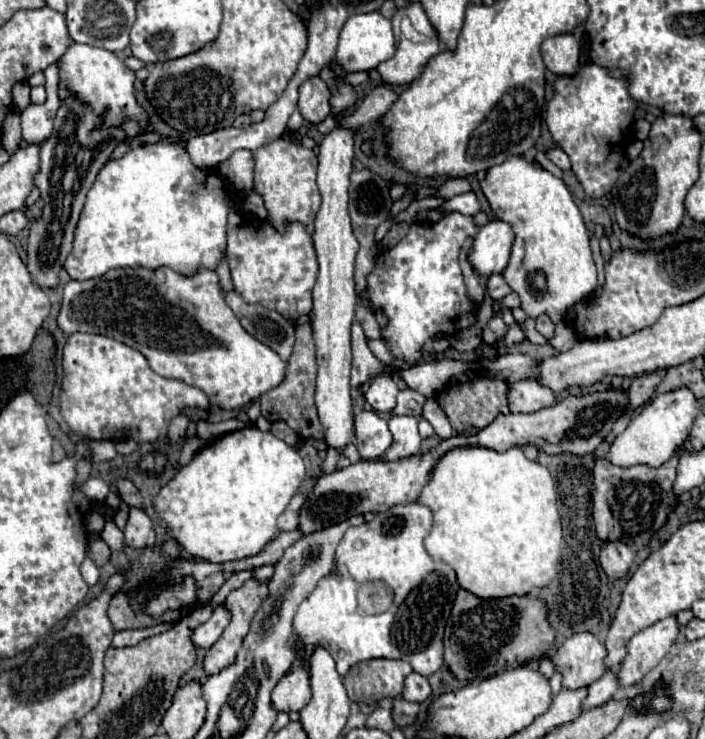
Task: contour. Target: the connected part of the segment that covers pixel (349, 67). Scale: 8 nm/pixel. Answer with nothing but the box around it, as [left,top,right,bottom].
[334,12,396,72]

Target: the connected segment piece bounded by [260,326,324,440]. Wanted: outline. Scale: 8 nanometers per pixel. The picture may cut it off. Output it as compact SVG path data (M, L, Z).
M296 328L296 352L290 356L288 360L288 376L284 378L284 382L272 390L268 390L262 398L262 416L268 422L276 422L276 420L284 420L298 436L302 438L314 438L314 440L324 440L324 430L320 428L320 420L318 420L318 412L316 412L316 404L314 404L314 388L316 388L316 356L312 352L312 334L310 328Z

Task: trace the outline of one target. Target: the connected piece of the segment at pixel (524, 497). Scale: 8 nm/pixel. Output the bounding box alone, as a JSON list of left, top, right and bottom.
[418,446,562,598]

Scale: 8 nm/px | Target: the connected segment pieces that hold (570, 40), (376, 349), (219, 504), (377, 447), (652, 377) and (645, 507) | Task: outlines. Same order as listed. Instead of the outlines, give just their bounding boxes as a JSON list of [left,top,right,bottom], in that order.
[[542,34,580,74],[368,339,408,368],[154,428,306,564],[354,410,392,460],[628,368,666,408],[592,448,682,544]]

